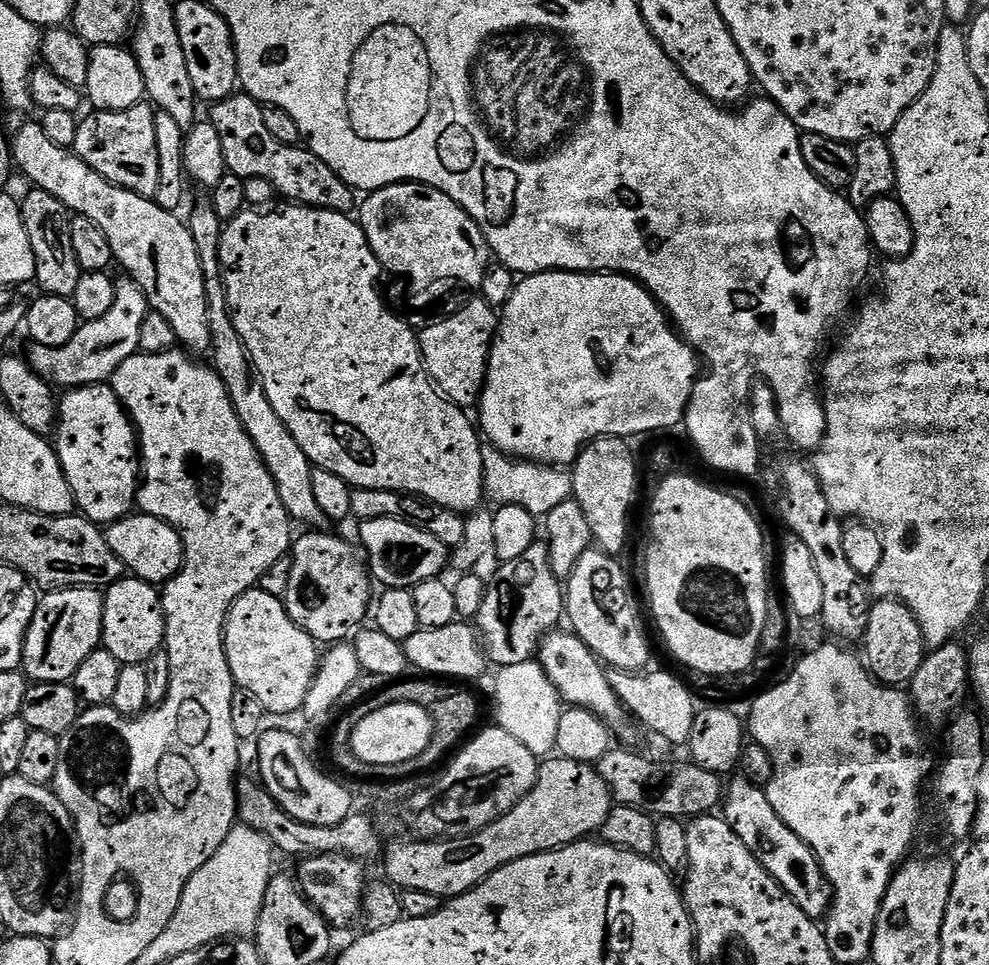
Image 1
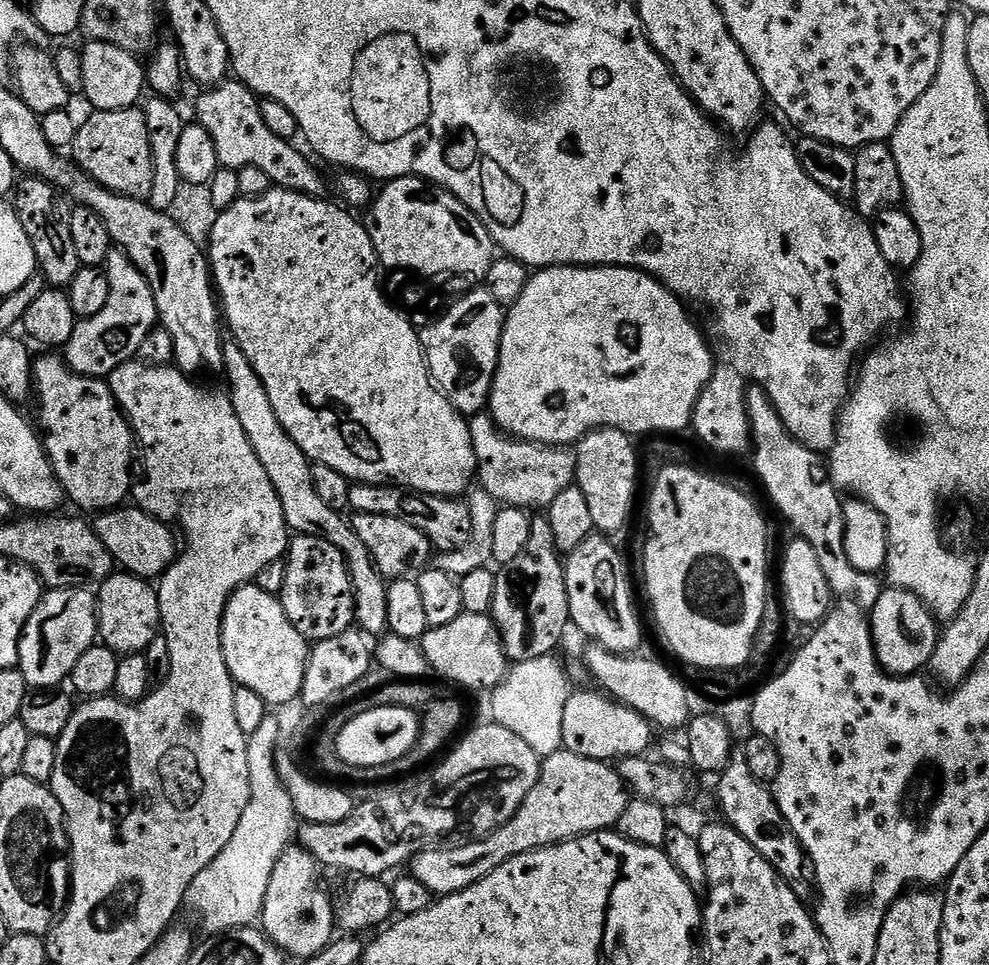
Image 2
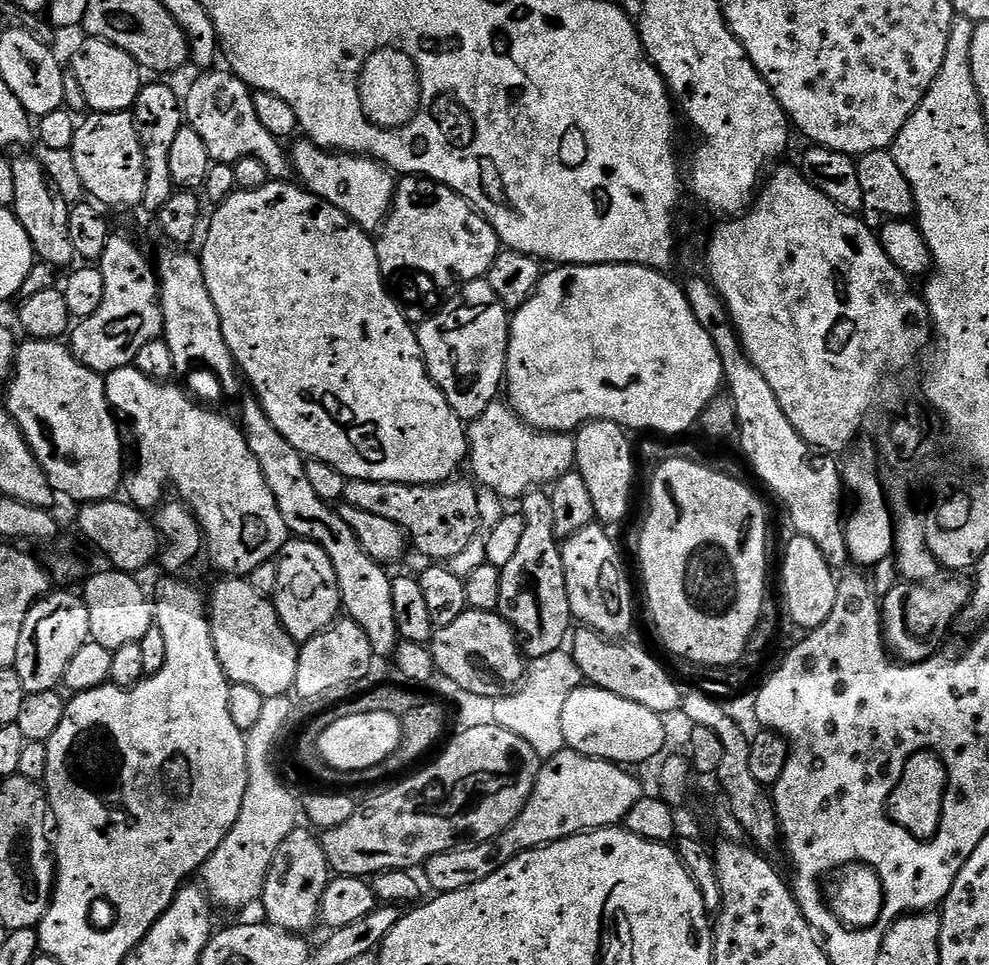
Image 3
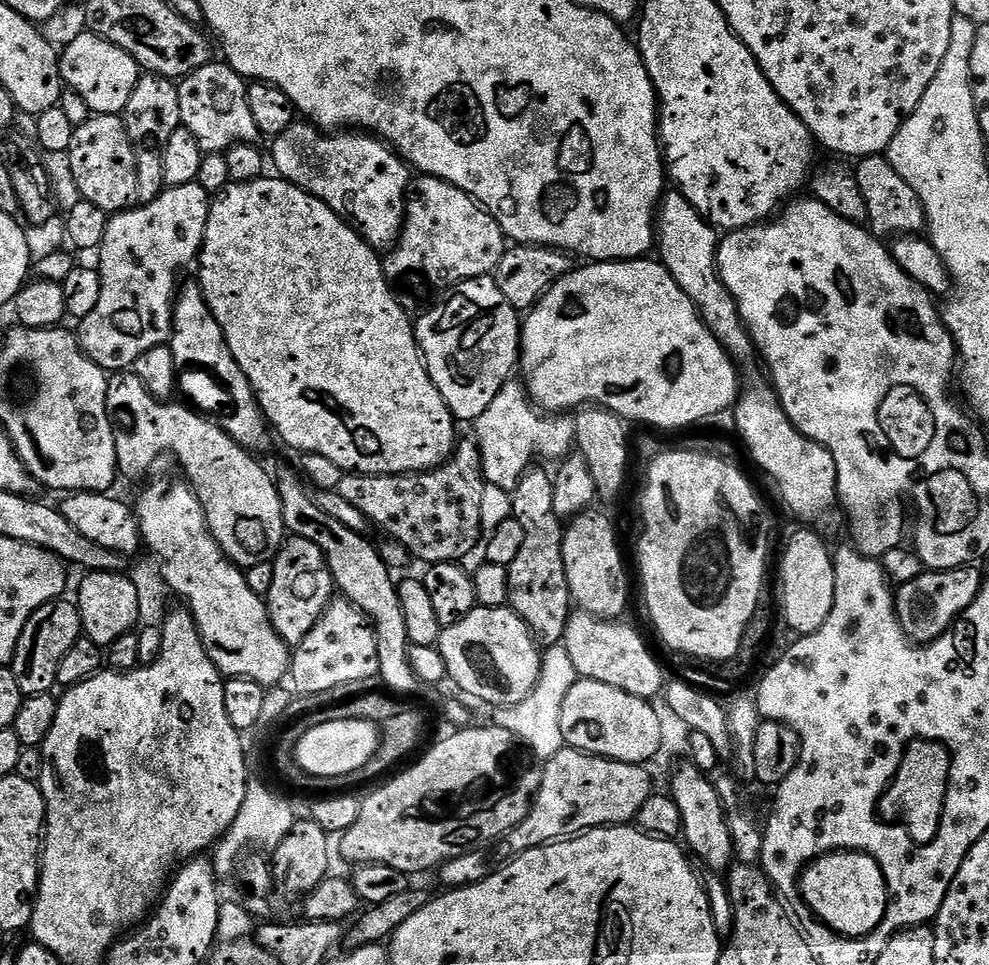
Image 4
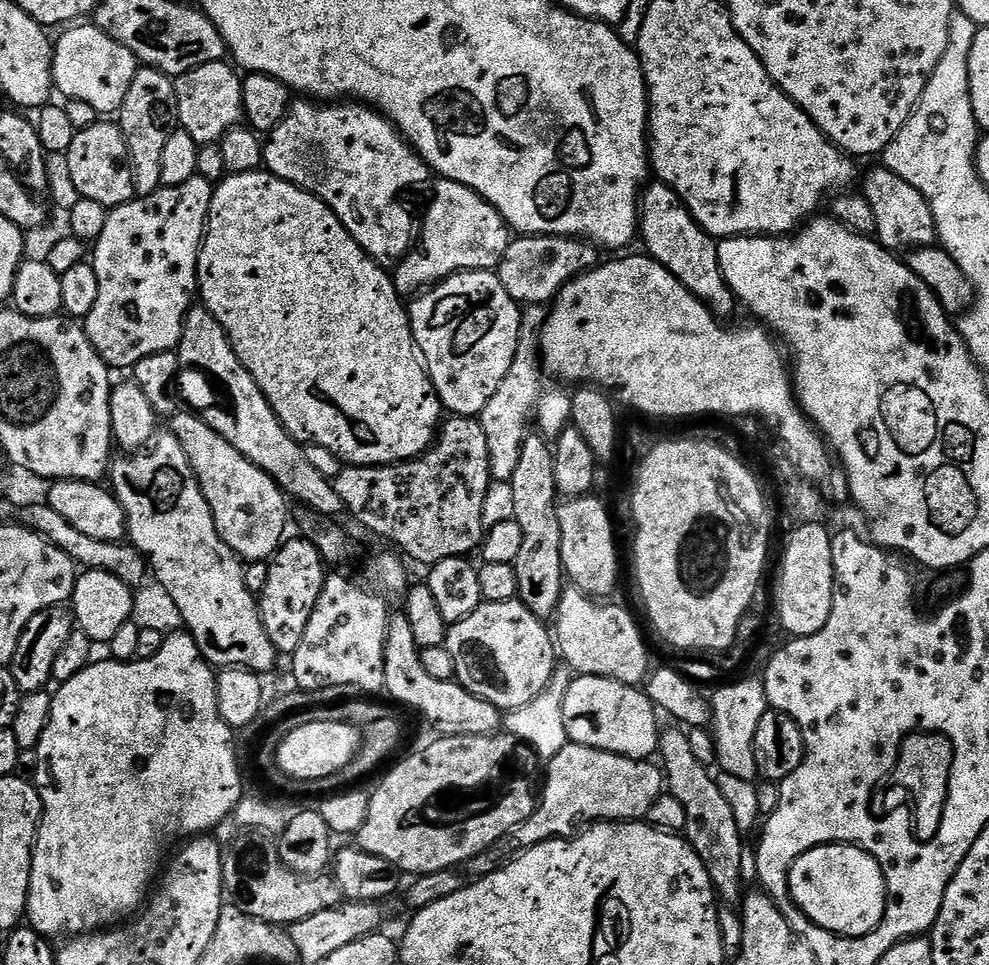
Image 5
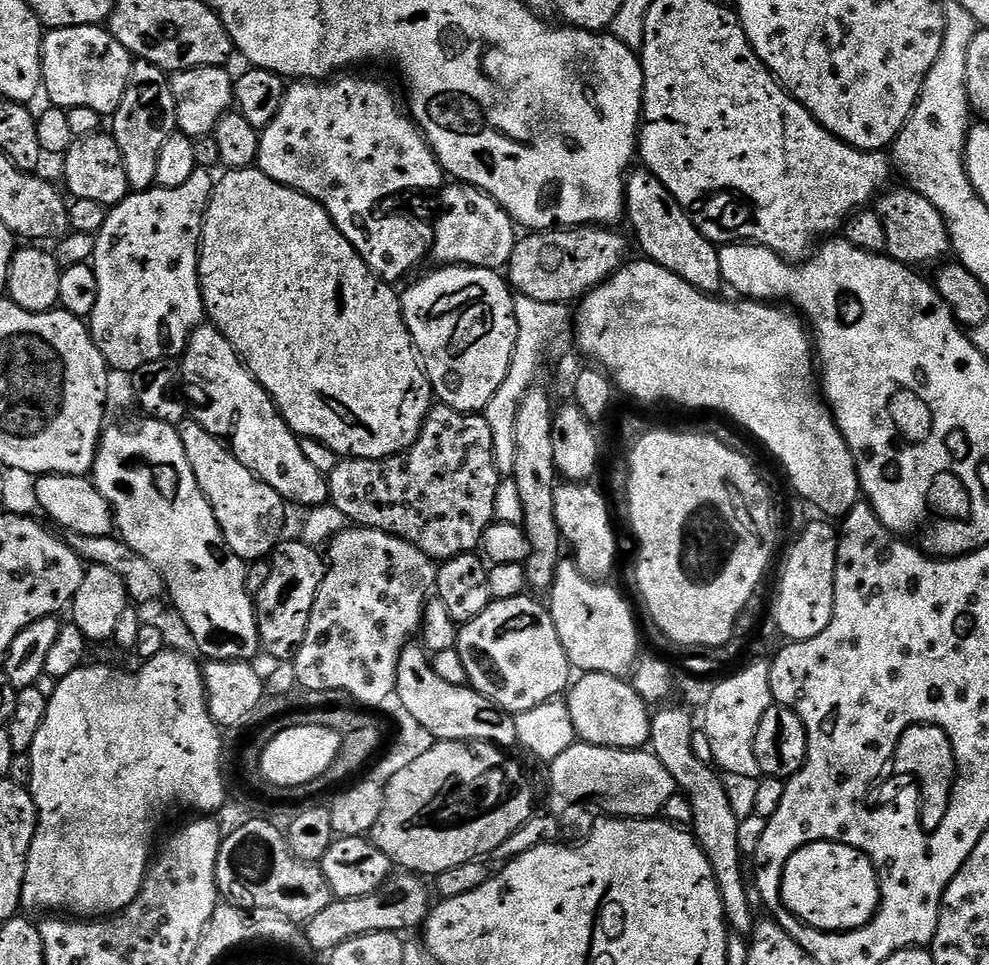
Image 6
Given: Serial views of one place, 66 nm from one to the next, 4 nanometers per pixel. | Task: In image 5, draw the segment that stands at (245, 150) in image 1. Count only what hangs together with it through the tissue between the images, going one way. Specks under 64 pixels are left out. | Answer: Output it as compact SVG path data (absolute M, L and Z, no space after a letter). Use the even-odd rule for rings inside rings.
M219 60L206 66L198 66L175 77L174 83L178 98L179 127L186 134L190 134L196 144L217 143L231 128L241 127L244 120L242 76L231 63Z

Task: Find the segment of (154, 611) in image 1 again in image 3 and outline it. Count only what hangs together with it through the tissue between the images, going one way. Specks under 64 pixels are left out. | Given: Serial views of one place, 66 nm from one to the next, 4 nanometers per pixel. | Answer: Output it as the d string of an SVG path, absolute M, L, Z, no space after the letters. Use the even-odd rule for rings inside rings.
M107 571L89 575L83 581L82 595L86 610L90 610L91 641L113 653L122 646L139 644L146 637L146 632L154 625L154 604L133 573Z

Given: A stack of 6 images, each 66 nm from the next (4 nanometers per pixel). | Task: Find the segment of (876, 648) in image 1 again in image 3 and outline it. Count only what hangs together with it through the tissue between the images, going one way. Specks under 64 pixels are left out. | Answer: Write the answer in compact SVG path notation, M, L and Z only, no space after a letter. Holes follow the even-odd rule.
M952 578L939 589L924 582L899 582L881 599L881 623L889 651L901 662L920 664L937 655L944 636L972 597L973 583Z

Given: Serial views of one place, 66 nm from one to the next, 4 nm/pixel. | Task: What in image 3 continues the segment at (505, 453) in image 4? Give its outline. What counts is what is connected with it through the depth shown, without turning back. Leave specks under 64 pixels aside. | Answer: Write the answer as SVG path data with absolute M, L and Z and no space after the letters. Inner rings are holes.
M497 398L490 406L486 406L486 410L478 414L478 418L467 421L466 431L468 434L467 463L470 468L472 464L473 474L471 475L475 483L481 489L489 488L494 495L501 496L504 500L519 501L527 492L555 484L558 478L562 478L576 467L575 435L563 432L542 432L530 428L516 415L512 405L500 398Z

